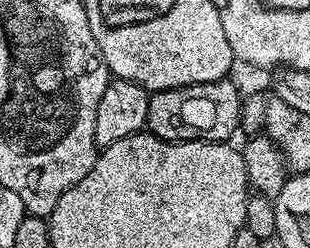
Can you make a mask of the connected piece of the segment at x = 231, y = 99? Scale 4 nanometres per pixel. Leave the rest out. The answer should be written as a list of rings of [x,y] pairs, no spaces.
[[[229,78],[211,84],[195,84],[150,93],[147,104],[147,130],[168,142],[229,142],[241,126],[243,94]]]

